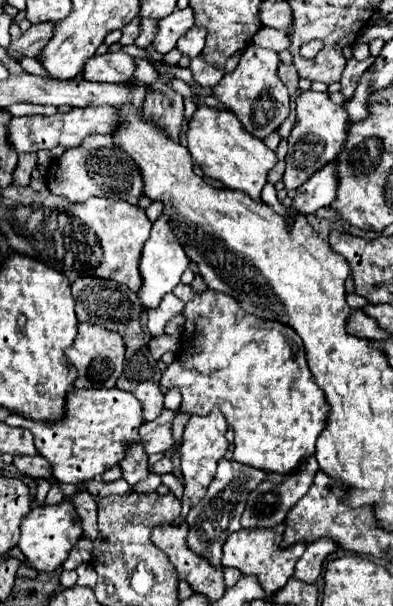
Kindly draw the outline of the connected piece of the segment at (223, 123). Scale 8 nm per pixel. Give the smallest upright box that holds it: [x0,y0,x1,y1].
[187,104,277,200]

